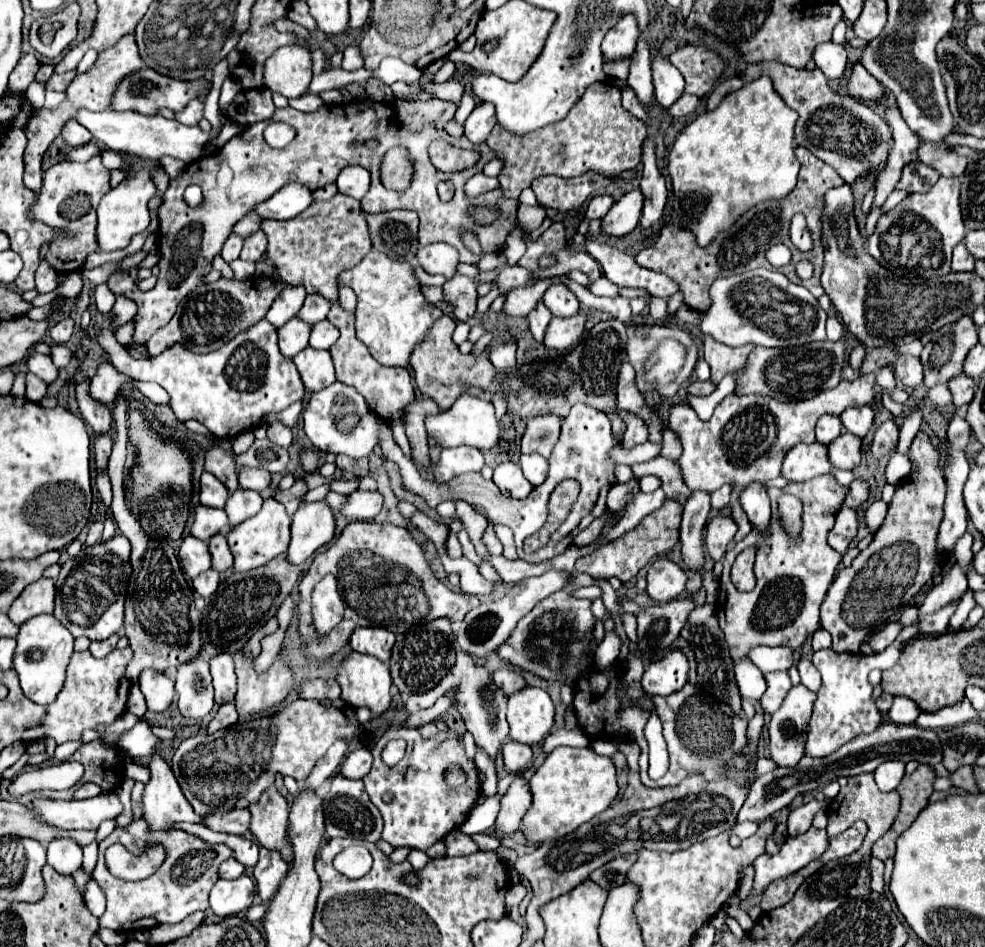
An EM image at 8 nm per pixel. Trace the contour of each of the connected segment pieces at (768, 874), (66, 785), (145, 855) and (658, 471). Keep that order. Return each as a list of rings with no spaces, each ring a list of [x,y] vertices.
[[[810,827],[806,833],[786,839],[784,845],[776,855],[760,855],[754,861],[756,877],[754,887],[748,899],[764,893],[768,883],[772,883],[778,877],[786,877],[802,867],[806,867],[810,861],[818,859],[828,849],[828,833],[826,829]]]
[[[60,761],[48,767],[40,767],[28,773],[20,773],[12,785],[10,793],[12,795],[22,795],[30,791],[40,791],[40,789],[52,789],[52,791],[64,791],[74,787],[84,775],[84,767],[76,761]]]
[[[114,844],[106,851],[106,865],[118,879],[142,881],[164,863],[164,857],[166,853],[162,845],[150,845],[140,855],[134,855],[121,844]]]
[[[658,457],[658,459],[652,459],[648,463],[642,463],[640,467],[632,467],[632,473],[634,473],[634,479],[638,481],[640,477],[644,475],[654,475],[662,481],[662,489],[666,493],[668,499],[674,499],[678,503],[686,503],[692,495],[692,491],[686,487],[684,479],[682,479],[682,471],[680,471],[680,465],[678,461],[674,459],[666,459],[666,457]]]

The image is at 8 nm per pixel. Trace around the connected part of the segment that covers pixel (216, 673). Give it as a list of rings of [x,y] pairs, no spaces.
[[[220,653],[210,659],[212,685],[216,693],[216,703],[228,703],[236,695],[236,673],[234,673],[234,657],[230,653]]]

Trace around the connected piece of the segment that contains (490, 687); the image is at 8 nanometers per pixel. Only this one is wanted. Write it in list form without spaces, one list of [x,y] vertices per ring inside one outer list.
[[[458,651],[456,653],[456,663],[454,667],[458,667],[458,671],[450,669],[450,673],[446,675],[446,679],[442,679],[434,689],[426,691],[426,693],[416,693],[406,697],[404,705],[410,713],[418,711],[418,709],[428,709],[434,705],[434,701],[438,701],[442,695],[446,695],[448,691],[454,691],[454,703],[452,707],[462,715],[466,729],[474,735],[474,741],[478,743],[478,747],[490,757],[496,759],[498,751],[502,749],[504,741],[508,739],[508,721],[506,721],[506,695],[504,691],[494,683],[492,673],[484,667],[474,663],[472,655],[466,651]]]

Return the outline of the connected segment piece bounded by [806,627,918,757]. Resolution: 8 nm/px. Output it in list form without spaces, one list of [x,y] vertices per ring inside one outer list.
[[[908,627],[898,635],[898,639],[890,647],[886,647],[884,653],[876,653],[876,655],[862,655],[862,653],[846,655],[846,653],[836,653],[832,649],[814,653],[812,663],[816,665],[816,669],[822,675],[822,687],[820,687],[818,699],[814,703],[814,713],[812,713],[812,719],[808,725],[806,755],[826,757],[832,751],[836,751],[838,747],[842,747],[844,743],[848,743],[852,737],[870,733],[880,725],[882,715],[878,713],[878,709],[872,701],[872,685],[868,683],[868,673],[872,669],[878,669],[884,665],[892,667],[900,657],[902,645],[916,635],[918,635],[916,627]]]

